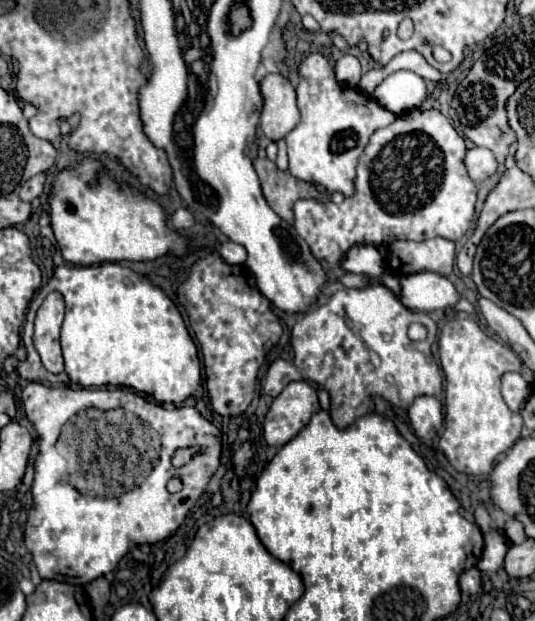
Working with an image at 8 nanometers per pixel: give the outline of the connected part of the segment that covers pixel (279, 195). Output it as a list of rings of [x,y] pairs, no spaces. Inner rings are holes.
[[[257,157],[253,165],[261,181],[263,197],[267,199],[269,207],[287,223],[293,223],[293,203],[297,199],[313,197],[313,199],[327,201],[311,183],[295,179],[289,171],[281,171],[279,167],[277,167],[277,181],[275,181],[275,163],[269,159]]]

